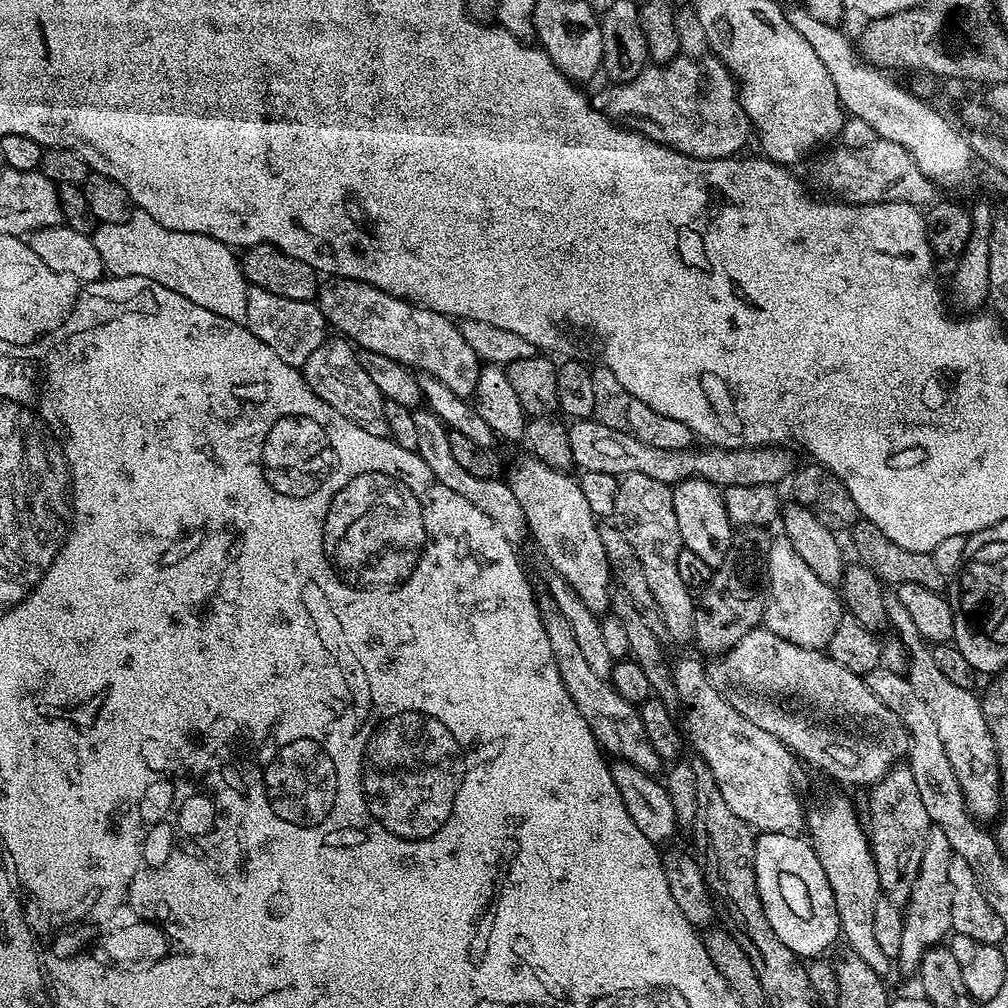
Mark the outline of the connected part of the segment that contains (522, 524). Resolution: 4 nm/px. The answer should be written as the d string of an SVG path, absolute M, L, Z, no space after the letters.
M427 410L414 411L414 426L418 429L416 451L420 453L426 466L430 466L434 478L438 478L438 482L442 482L442 486L454 490L454 494L462 494L462 498L466 498L466 502L478 506L478 510L482 510L482 514L486 514L486 518L490 518L490 522L494 522L494 526L498 526L498 530L502 530L502 534L506 534L506 538L511 544L519 545L519 540L523 536L529 535L528 523L522 514L522 506L518 506L518 498L514 498L514 490L510 490L507 482L500 478L495 480L474 478L474 474L468 473L454 459L454 454L450 450L449 429L441 424L434 413Z

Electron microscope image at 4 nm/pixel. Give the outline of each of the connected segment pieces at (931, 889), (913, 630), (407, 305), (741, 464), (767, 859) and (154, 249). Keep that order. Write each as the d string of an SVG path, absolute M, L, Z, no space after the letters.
M933 827L926 850L922 850L922 866L918 870L918 878L912 887L911 898L903 909L904 925L902 926L902 950L898 957L898 964L906 971L915 973L920 967L922 958L928 948L935 948L941 943L944 935L952 932L952 919L950 918L950 862L953 858L950 843L942 830Z
M899 610L898 618L898 638L907 649L906 675L934 716L946 756L960 783L964 806L981 822L995 821L1000 815L1000 771L994 738L990 738L990 726L986 726L986 718L980 705L981 697L973 689L958 686L943 676L942 670L938 670L934 662L932 648L926 646L926 641L918 634L918 626L914 626L907 610Z
M328 276L319 285L318 303L324 319L336 328L343 339L357 349L374 354L386 354L409 370L425 376L438 378L454 394L465 398L476 395L482 361L470 350L466 338L462 338L459 323L455 319L412 304L409 300L399 300L369 284L361 284L354 278Z
M594 419L572 420L568 424L568 438L572 451L572 462L577 469L589 472L598 470L617 478L626 474L647 474L663 484L673 486L697 476L717 486L737 484L738 486L758 486L759 484L779 485L779 480L787 481L793 475L792 456L787 447L770 448L718 448L696 446L666 450L642 442L631 432L602 426Z
M762 832L756 836L754 850L754 870L758 882L758 894L762 898L762 910L766 910L766 919L778 938L785 946L790 946L794 954L801 958L820 956L835 940L841 939L838 906L834 902L834 890L826 882L826 870L818 862L818 854L807 839L799 840L799 835L791 832Z
M139 210L133 211L126 222L97 223L91 237L109 277L150 278L182 294L182 298L190 298L190 302L202 306L202 310L210 310L230 322L246 325L246 298L250 285L240 269L237 253L227 244L206 234L170 230L154 222L150 214Z

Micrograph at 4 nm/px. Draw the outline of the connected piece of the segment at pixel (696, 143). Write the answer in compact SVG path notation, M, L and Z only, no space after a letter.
M679 54L668 63L649 63L647 68L625 84L615 82L607 85L600 92L598 107L601 112L617 124L631 128L633 132L641 132L646 138L664 144L668 148L678 150L692 158L707 160L727 160L735 157L748 144L748 135L753 135L752 123L748 120L746 110L740 101L738 81L732 75L728 65L714 54L702 57Z

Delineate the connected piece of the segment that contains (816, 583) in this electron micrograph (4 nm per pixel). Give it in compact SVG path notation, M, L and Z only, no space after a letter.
M787 538L773 539L770 546L770 558L766 565L768 578L768 604L764 608L763 627L770 629L786 642L794 642L794 646L827 649L834 630L838 630L838 622L842 615L842 600L837 589L831 584L822 582L802 557L794 550Z

